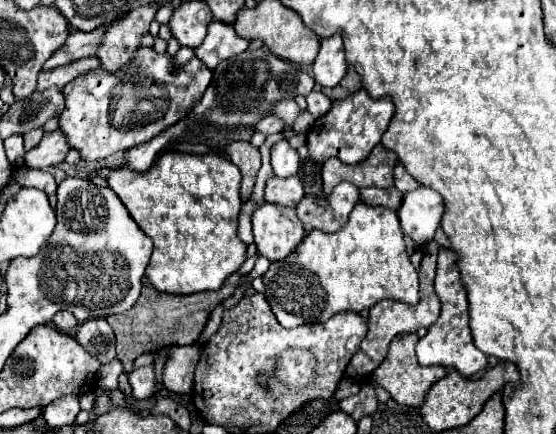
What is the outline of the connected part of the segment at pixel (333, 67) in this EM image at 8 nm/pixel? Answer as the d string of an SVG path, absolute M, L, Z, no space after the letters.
M334 34L330 38L324 38L320 44L320 54L312 65L315 82L322 87L334 87L344 78L346 68L348 64L344 58L342 36Z

